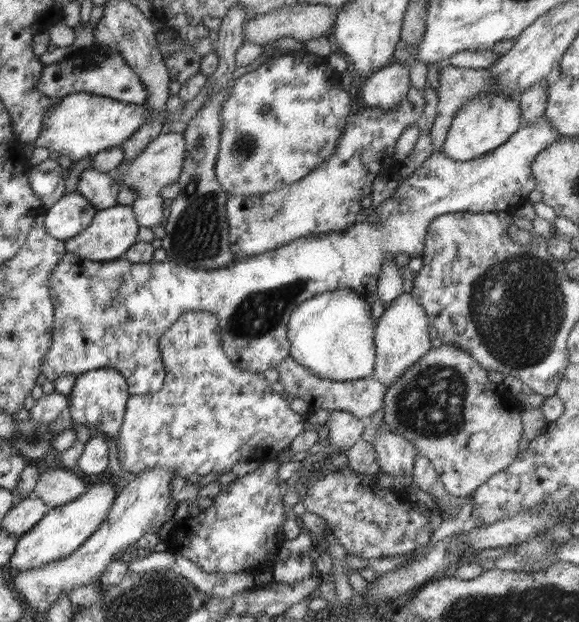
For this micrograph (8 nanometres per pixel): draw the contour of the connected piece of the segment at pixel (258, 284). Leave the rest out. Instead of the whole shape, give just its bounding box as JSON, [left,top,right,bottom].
[40,114,561,396]

